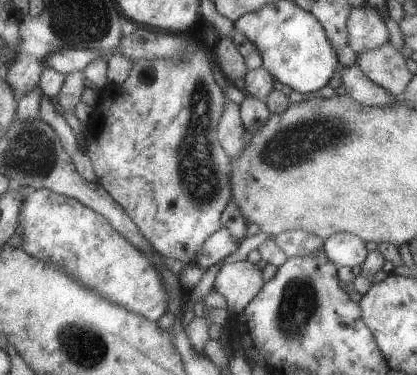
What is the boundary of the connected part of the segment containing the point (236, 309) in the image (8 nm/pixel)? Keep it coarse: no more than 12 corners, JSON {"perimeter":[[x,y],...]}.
{"perimeter":[[250,261],[222,264],[213,289],[240,314],[264,286]]}

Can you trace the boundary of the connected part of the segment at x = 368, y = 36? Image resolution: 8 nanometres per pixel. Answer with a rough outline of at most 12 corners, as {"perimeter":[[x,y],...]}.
{"perimeter":[[370,6],[352,7],[347,30],[357,55],[390,41],[385,20]]}

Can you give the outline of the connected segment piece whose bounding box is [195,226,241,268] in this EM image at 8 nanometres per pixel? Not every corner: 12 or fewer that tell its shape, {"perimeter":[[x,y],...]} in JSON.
{"perimeter":[[226,227],[206,239],[195,264],[210,268],[240,243]]}

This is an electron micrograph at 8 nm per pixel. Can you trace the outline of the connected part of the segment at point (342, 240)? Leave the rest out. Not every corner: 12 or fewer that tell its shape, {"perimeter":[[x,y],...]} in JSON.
{"perimeter":[[354,233],[324,239],[338,267],[361,266],[369,253]]}

